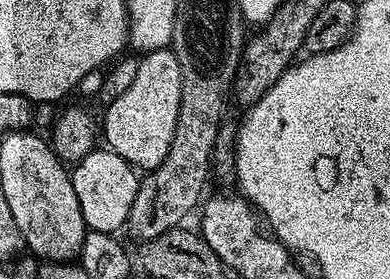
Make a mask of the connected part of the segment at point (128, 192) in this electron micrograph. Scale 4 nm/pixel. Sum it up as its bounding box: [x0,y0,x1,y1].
[72,147,140,234]

